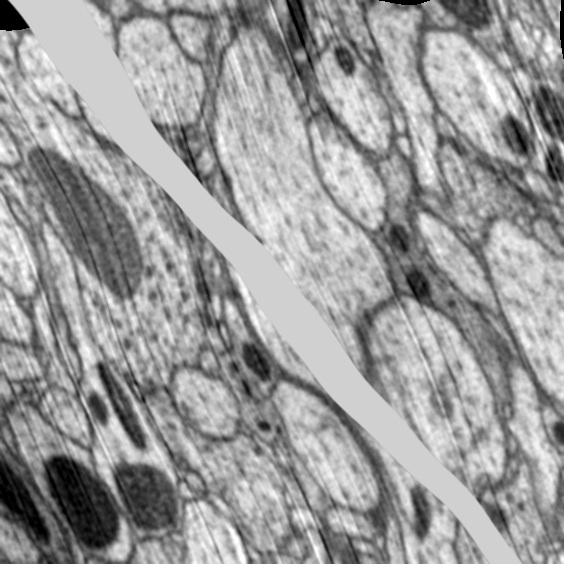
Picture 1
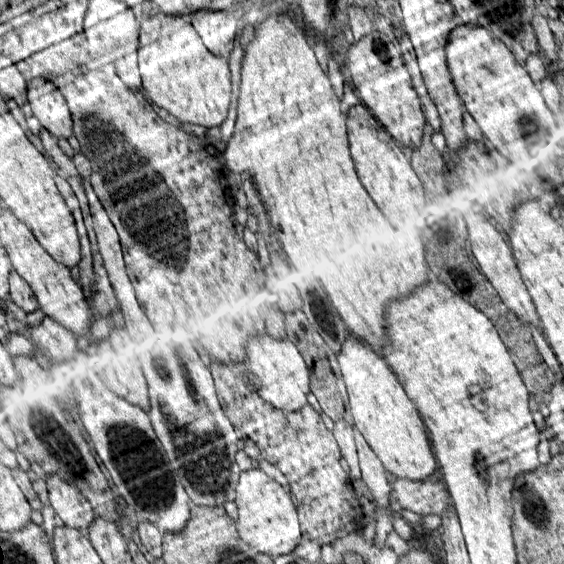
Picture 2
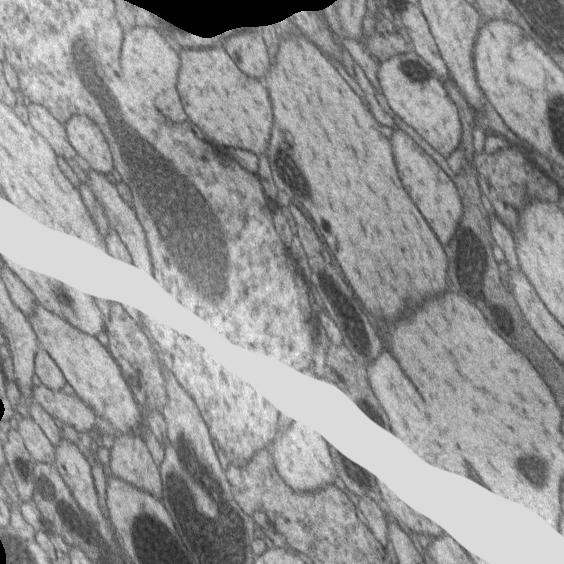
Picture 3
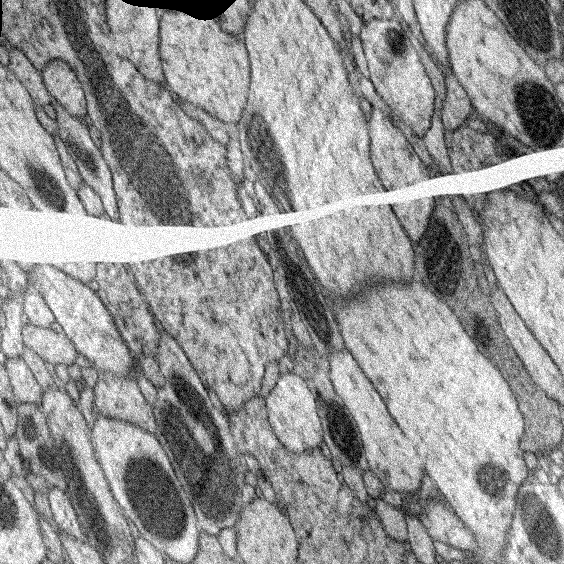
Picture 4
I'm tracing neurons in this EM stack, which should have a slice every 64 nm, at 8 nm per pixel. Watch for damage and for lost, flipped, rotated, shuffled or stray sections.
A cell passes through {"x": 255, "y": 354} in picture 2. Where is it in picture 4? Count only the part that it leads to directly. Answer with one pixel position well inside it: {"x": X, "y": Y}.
{"x": 295, "y": 413}

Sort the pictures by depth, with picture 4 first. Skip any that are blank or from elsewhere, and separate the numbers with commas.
4, 3, 2, 1

